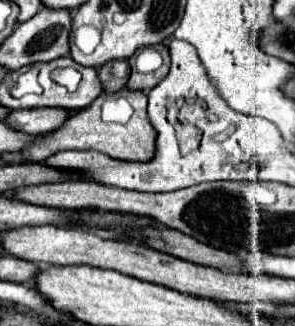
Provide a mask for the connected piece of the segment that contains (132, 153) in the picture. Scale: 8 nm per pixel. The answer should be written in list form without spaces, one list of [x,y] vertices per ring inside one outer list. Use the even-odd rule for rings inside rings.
[[[123,88],[117,96],[123,96],[133,106],[133,116],[125,124],[111,124],[101,120],[101,104],[107,98],[107,94],[101,94],[93,104],[87,108],[71,114],[63,126],[59,126],[53,132],[47,132],[39,138],[35,138],[27,148],[19,150],[19,160],[23,162],[45,162],[49,154],[61,152],[61,150],[97,150],[111,158],[119,160],[135,160],[135,162],[149,162],[155,156],[155,128],[147,118],[147,96],[143,92],[129,92]]]

